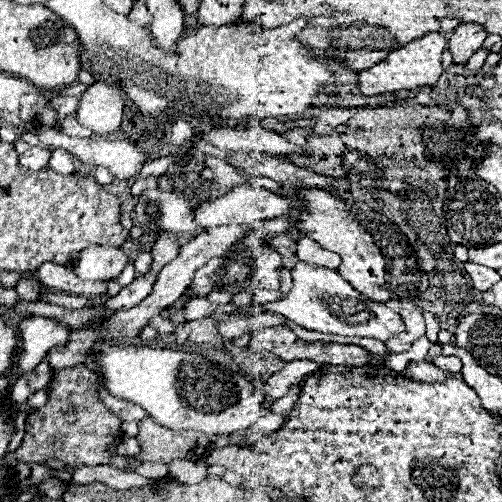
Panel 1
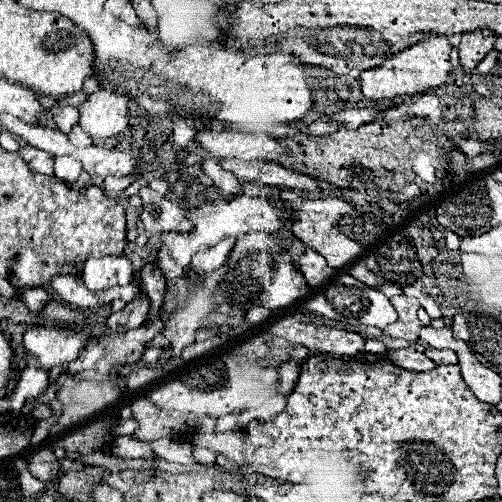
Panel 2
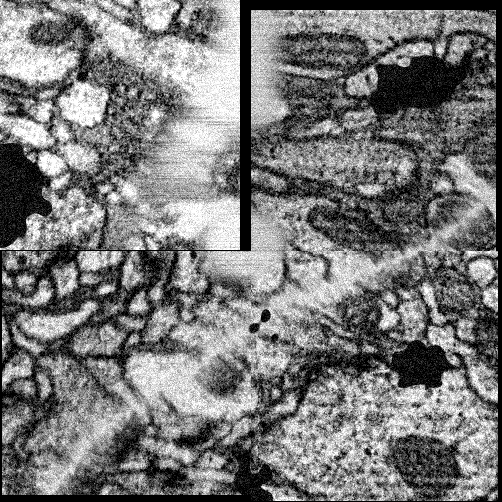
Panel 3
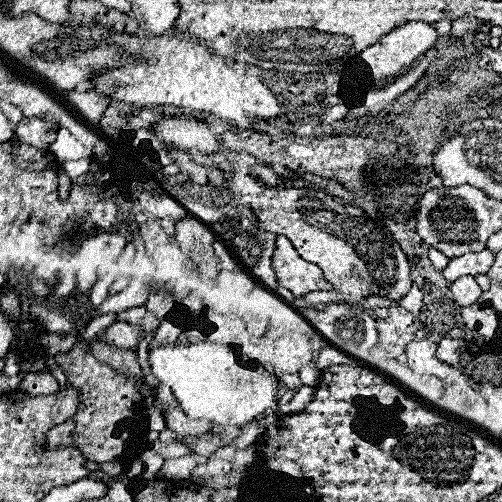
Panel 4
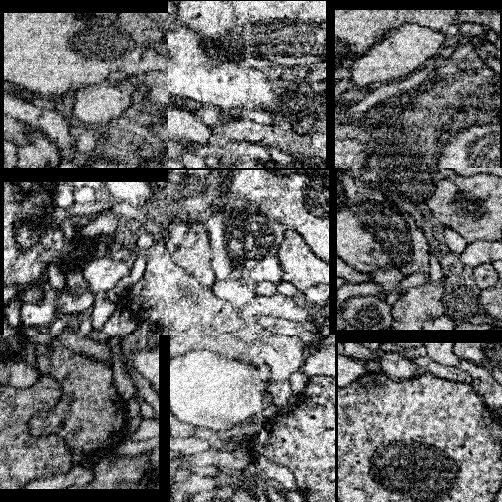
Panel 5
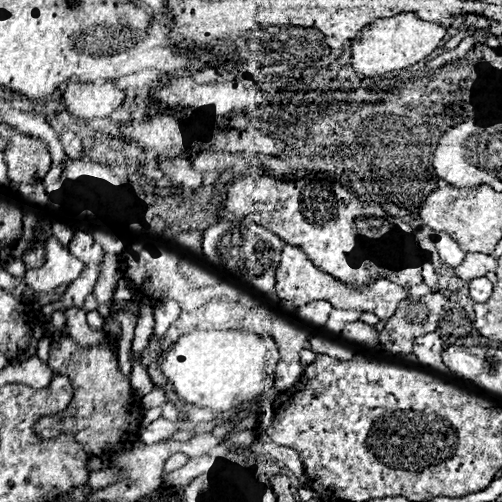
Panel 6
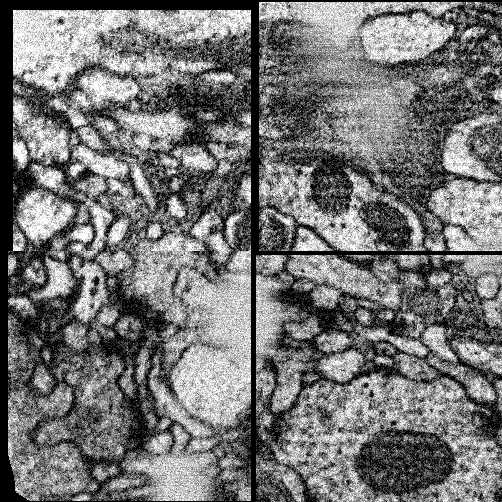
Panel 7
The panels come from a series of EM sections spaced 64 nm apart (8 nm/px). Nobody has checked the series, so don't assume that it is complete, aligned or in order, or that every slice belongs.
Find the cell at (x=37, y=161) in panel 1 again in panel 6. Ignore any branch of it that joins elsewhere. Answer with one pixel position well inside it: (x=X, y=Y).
(x=29, y=160)

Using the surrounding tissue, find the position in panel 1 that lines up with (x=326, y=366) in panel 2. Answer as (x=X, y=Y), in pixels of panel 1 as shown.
(x=333, y=378)

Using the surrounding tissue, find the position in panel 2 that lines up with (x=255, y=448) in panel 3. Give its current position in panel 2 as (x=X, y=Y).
(x=248, y=440)

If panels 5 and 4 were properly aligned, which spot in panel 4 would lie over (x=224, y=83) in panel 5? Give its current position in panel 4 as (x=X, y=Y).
(x=219, y=90)

